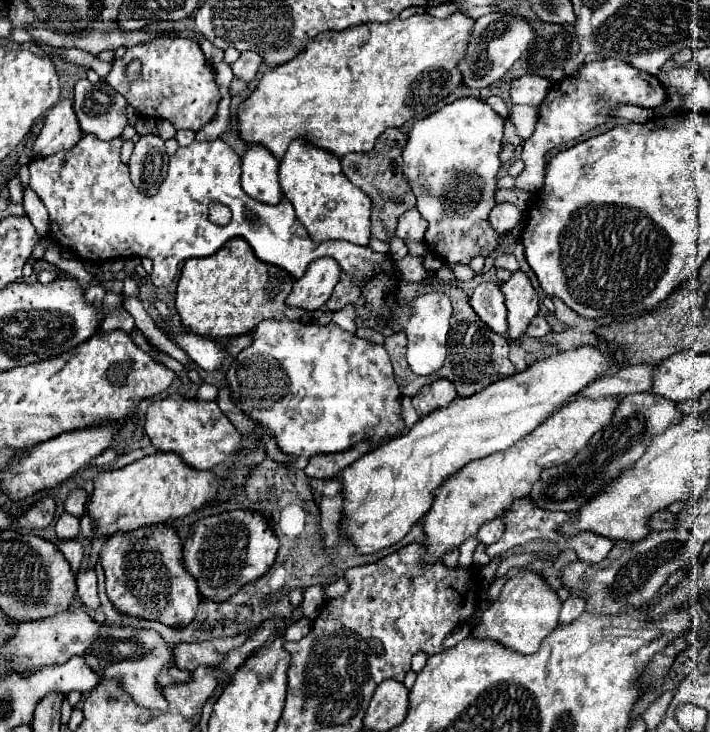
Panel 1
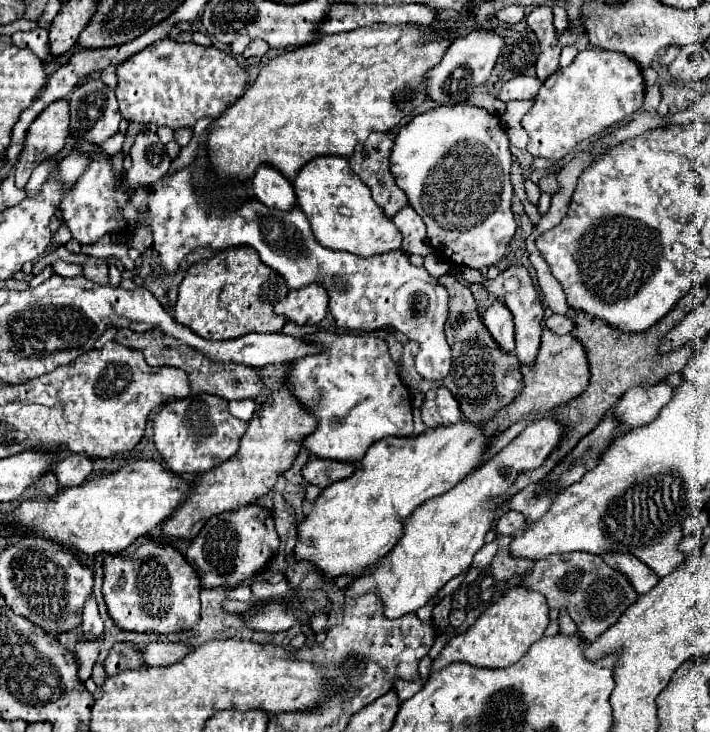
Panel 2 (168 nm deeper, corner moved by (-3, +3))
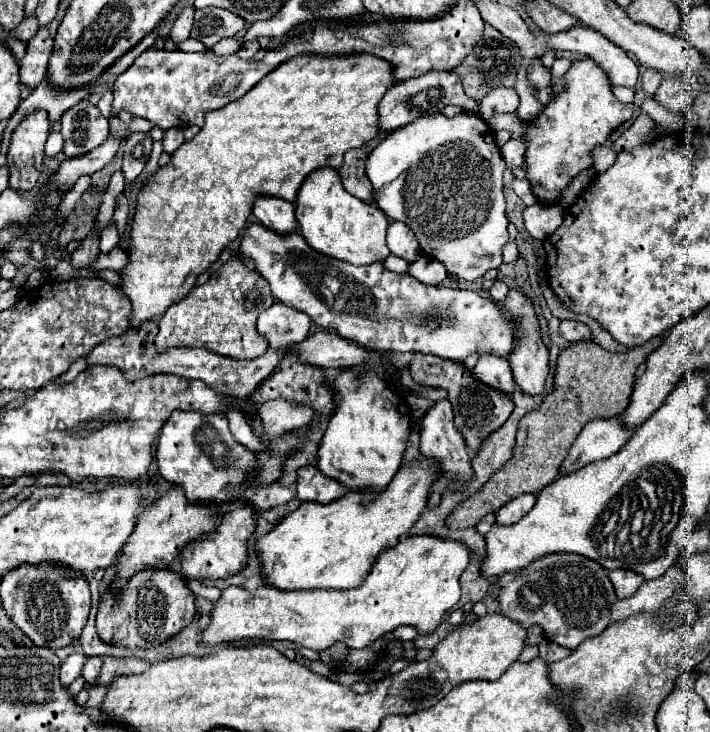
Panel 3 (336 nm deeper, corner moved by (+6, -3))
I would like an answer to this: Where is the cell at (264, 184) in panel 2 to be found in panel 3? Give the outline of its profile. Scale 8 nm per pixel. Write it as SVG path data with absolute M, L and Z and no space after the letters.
M259 195L253 203L253 215L259 219L261 225L277 231L277 233L289 233L297 229L295 219L295 207L293 203L269 195Z

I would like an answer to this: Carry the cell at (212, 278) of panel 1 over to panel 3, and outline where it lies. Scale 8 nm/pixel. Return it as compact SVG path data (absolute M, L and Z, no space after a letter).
M233 255L223 263L207 283L189 291L189 295L173 303L159 319L159 335L155 337L157 351L169 347L201 347L233 359L253 359L267 351L267 337L257 331L257 317L275 303L269 283L251 271L245 261Z

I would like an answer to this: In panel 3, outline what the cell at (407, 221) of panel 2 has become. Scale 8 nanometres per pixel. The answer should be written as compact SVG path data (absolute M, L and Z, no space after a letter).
M391 221L387 229L387 245L393 255L413 263L421 257L421 247L415 233L401 221Z

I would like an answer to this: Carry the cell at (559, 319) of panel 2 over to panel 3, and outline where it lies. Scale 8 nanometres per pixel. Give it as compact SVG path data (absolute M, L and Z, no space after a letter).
M561 321L559 323L559 335L565 341L575 341L575 339L591 339L589 327L579 321Z

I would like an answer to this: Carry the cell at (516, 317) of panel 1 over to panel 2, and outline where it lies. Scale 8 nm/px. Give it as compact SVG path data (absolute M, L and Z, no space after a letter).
M512 265L508 269L504 269L494 281L486 279L482 285L496 299L502 299L506 303L506 307L510 309L510 313L514 315L514 325L516 325L516 349L514 349L514 355L518 357L518 361L522 365L532 365L534 355L540 349L540 335L542 335L542 329L544 329L544 325L542 325L544 307L540 303L540 297L538 297L538 291L536 291L534 283L532 283L530 273L522 265Z

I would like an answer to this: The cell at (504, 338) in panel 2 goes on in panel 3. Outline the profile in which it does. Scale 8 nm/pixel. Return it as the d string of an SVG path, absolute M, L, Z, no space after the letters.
M483 353L477 361L477 365L473 367L473 375L477 375L477 379L481 379L481 383L489 383L491 387L505 391L509 395L515 389L511 367L509 367L507 359L499 357L495 353Z

